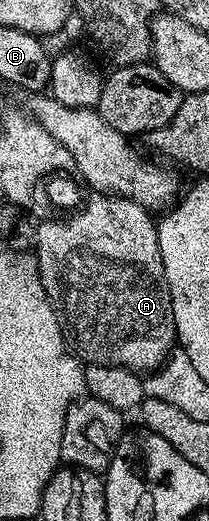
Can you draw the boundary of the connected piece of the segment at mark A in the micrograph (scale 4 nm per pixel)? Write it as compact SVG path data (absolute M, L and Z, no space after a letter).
M95 192L90 196L92 198L76 214L71 214L68 218L55 218L56 216L51 216L38 223L39 227L35 230L33 253L36 262L39 264L39 279L47 290L47 296L55 308L55 313L59 315L59 320L63 324L63 333L76 358L84 363L97 366L125 366L128 370L136 372L154 372L167 361L168 355L171 354L177 342L175 321L173 320L173 304L171 303L169 288L165 280L165 268L161 260L159 228L156 219L153 217L152 211L147 210L133 200L120 198L118 194L100 194Z

